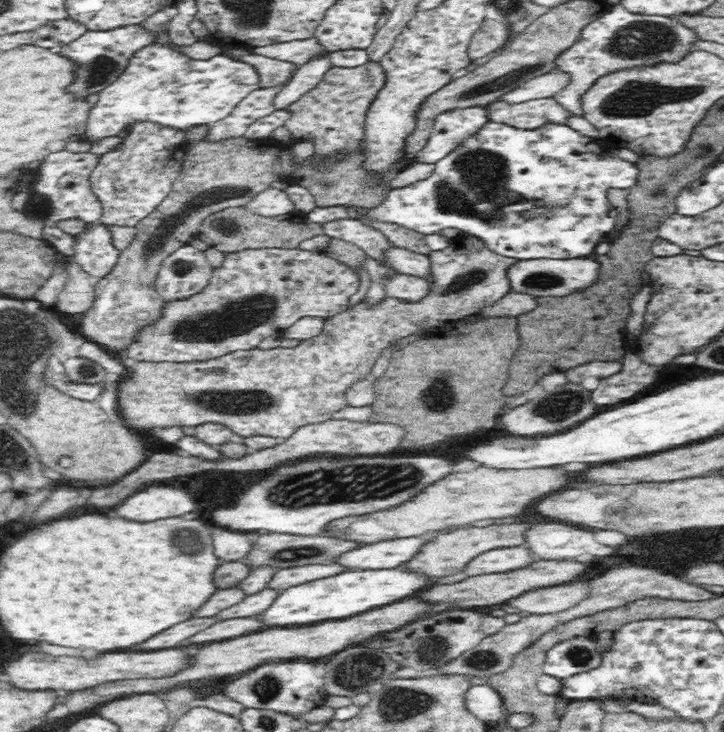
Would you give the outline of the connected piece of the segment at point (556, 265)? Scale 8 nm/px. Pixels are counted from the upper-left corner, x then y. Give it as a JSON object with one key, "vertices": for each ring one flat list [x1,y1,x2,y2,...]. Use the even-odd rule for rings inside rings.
{"vertices":[[591,257,573,258,570,260,541,258,538,260,516,260,506,268,512,292,529,294,533,297,564,296,578,288,588,286,596,278,598,263]]}

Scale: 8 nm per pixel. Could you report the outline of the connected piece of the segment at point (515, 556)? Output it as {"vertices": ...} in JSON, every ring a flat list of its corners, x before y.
{"vertices":[[502,548,502,550,488,550,474,558,464,574,466,576,478,576,478,574,496,574,496,572,506,572,506,570,518,570,532,562,532,556,526,548]]}

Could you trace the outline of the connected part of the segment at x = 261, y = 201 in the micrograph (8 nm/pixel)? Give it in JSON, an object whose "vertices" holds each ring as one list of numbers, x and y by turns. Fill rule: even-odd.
{"vertices":[[273,187,266,188,257,194,246,204,246,208,263,217,288,216,295,212,294,203,288,198,286,191]]}

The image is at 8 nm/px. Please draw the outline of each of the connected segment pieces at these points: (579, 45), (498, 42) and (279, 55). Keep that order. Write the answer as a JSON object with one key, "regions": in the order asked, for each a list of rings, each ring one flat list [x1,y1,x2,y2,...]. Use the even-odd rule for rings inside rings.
{"regions":[[[613,5,600,18,595,18,580,28,578,40,556,56,553,69,566,74,567,85,551,99,564,111,582,115,581,97,600,76,630,66,642,66,656,62,678,62,690,51,690,44,697,38,694,33,667,16,631,13,622,5]],[[486,19,472,36,467,53,472,61,501,48,509,36,508,25,494,19]],[[314,37,306,40,293,40,292,42,258,46,258,48,249,48,249,51,268,58,301,65,308,62,316,52,322,52,323,49,322,45,318,44,318,39]]]}

